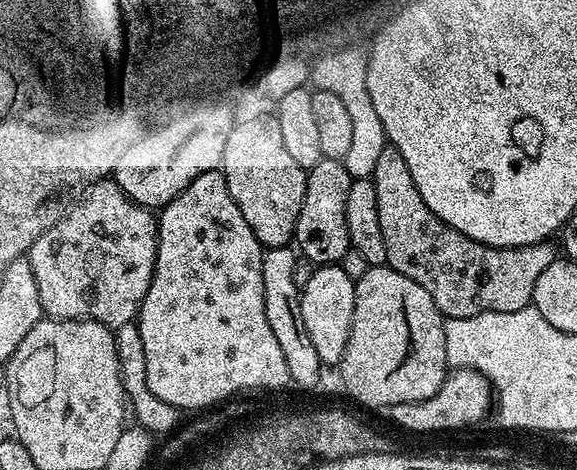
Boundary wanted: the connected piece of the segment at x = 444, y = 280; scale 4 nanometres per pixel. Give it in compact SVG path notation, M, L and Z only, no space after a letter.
M393 147L380 151L372 180L376 187L376 212L380 215L380 232L384 235L386 264L400 271L400 275L408 275L412 283L420 283L420 287L432 295L432 303L436 303L443 318L468 317L480 315L481 312L518 311L533 302L536 279L540 279L540 274L556 259L556 249L554 253L550 241L541 241L528 247L497 249L476 239L468 239L451 225L444 224L426 206L420 191L416 191L416 183L412 183L404 155L400 155L400 151Z

